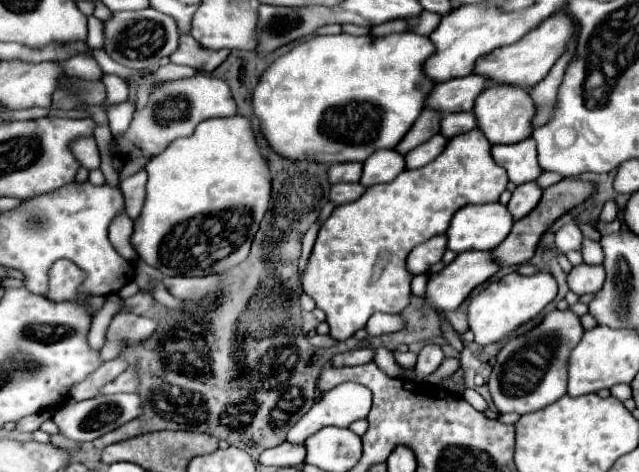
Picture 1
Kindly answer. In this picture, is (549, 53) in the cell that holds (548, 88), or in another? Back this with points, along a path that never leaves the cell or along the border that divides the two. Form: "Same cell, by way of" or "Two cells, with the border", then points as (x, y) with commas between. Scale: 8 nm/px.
Two cells, with the border (530, 89), (547, 77), (555, 62), (560, 60), (565, 55), (565, 52), (568, 52), (568, 45), (577, 36)

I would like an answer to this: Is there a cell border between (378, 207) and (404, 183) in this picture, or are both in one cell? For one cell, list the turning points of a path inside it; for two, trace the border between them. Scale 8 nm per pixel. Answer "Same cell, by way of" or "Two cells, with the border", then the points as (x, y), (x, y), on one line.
Same cell, by way of (389, 193)

